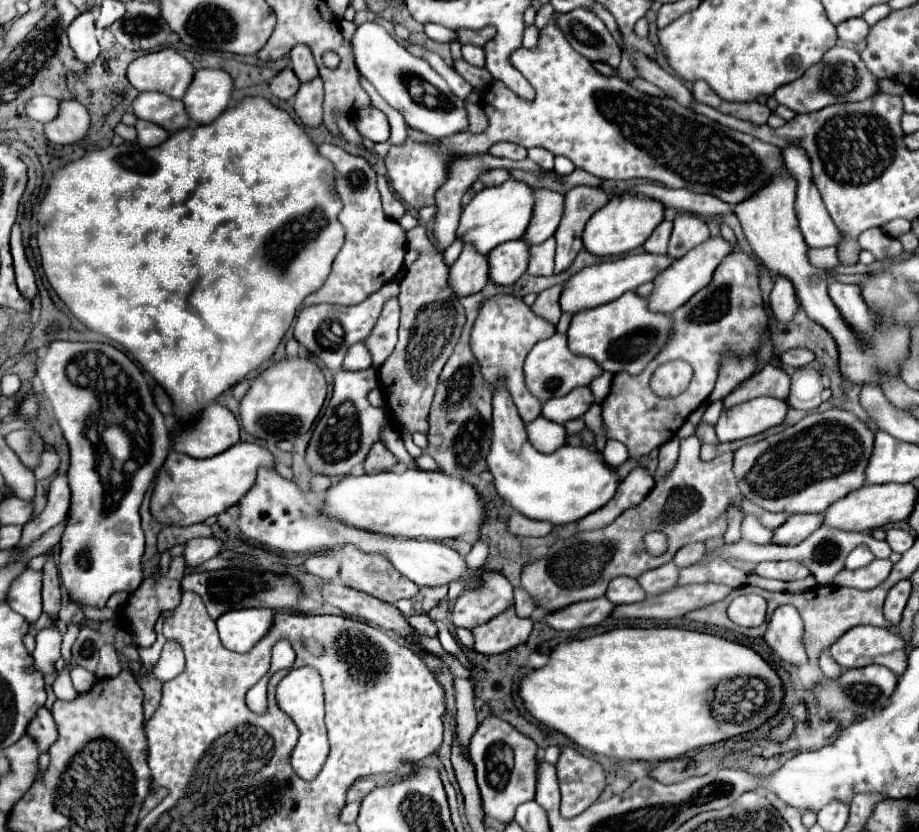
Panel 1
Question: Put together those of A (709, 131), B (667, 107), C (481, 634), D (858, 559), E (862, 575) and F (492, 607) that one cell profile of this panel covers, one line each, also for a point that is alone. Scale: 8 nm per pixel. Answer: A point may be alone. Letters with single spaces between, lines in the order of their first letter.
A B
C
D
E
F

